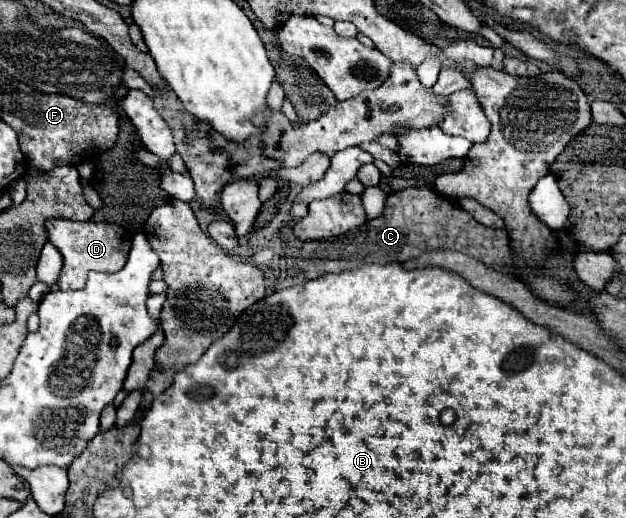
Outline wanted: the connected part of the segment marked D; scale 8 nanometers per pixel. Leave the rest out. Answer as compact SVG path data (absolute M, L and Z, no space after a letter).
M48 219L46 223L48 231L48 241L58 247L58 251L64 257L64 267L58 279L58 287L68 291L68 289L84 289L86 275L88 271L120 271L126 265L130 243L132 243L132 233L126 231L120 225L114 223L104 223L104 221L70 221L70 219Z

